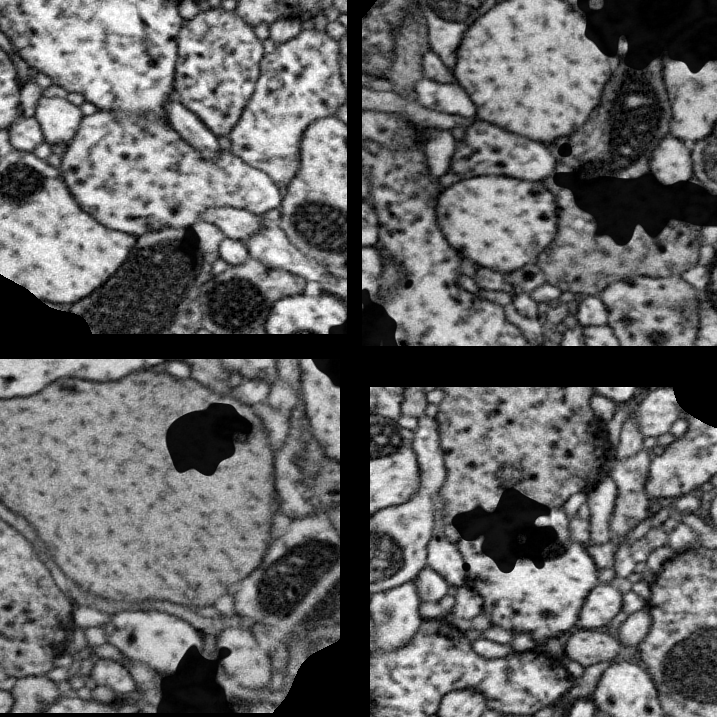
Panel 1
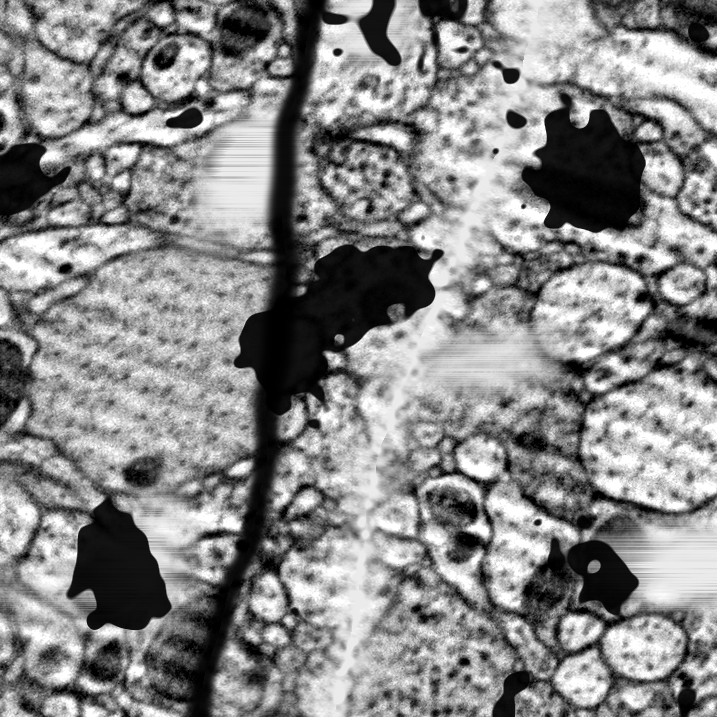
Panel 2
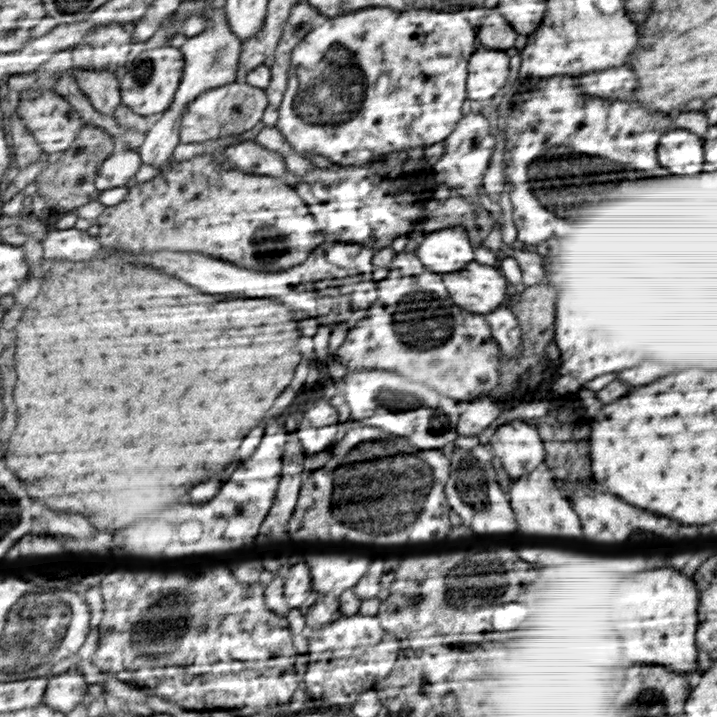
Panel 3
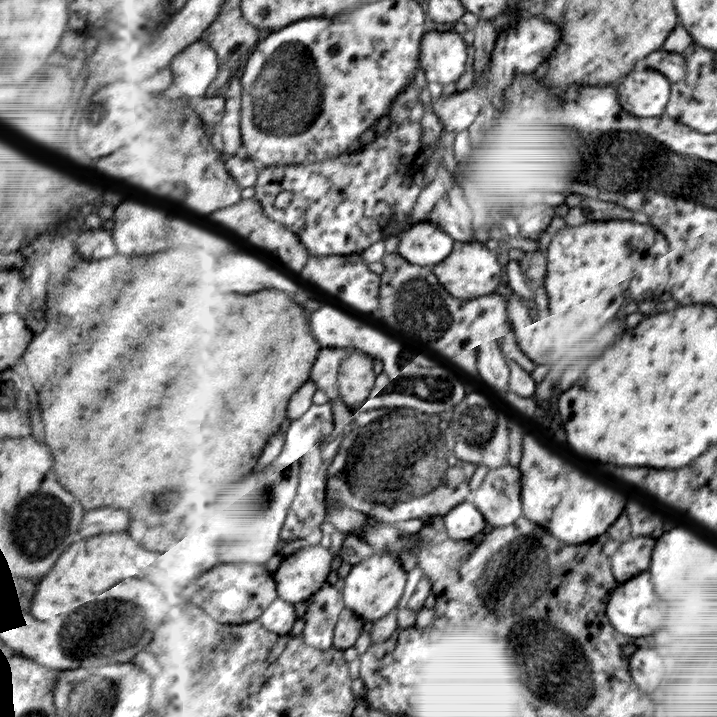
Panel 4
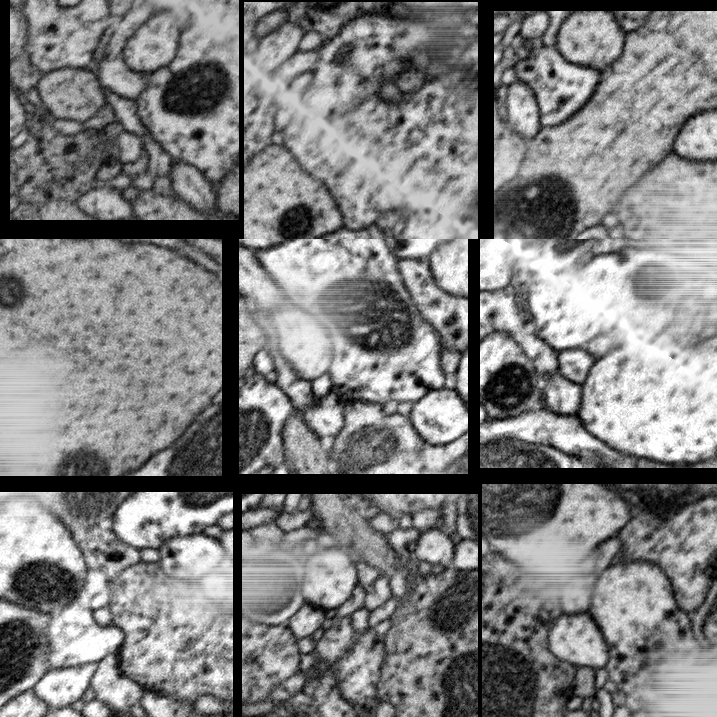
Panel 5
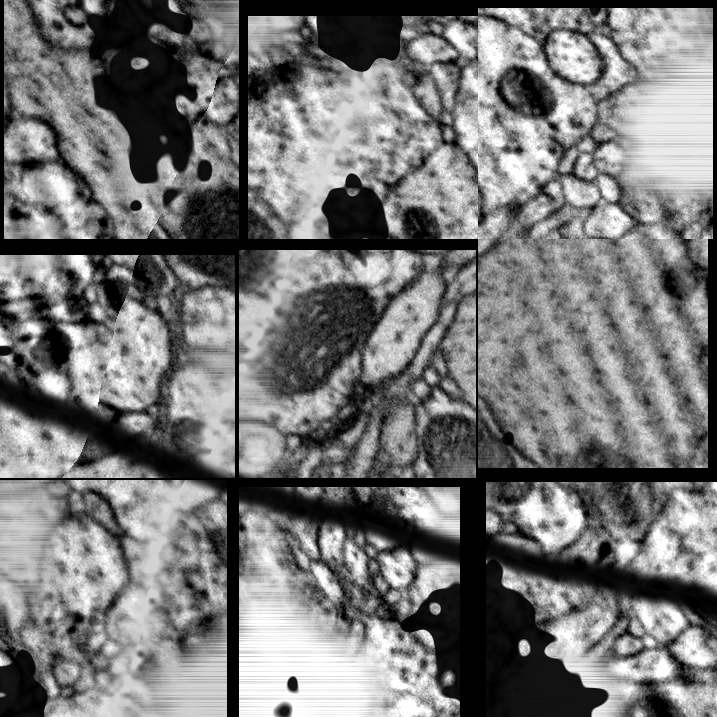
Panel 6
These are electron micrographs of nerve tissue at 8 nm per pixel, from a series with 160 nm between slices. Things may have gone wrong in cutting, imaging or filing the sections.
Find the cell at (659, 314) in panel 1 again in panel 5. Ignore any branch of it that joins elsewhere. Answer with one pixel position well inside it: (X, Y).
(459, 322)

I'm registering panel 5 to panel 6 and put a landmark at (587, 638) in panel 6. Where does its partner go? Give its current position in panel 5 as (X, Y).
(139, 693)

